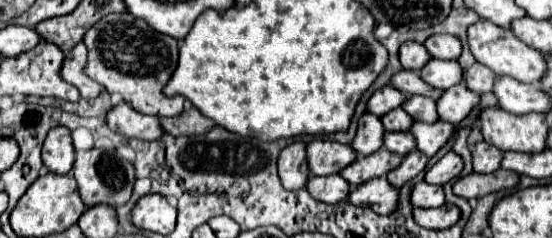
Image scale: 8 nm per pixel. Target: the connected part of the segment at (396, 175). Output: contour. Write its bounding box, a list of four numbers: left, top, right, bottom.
[386,149,426,187]

